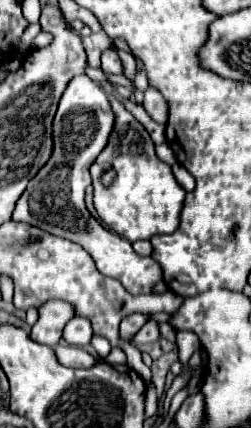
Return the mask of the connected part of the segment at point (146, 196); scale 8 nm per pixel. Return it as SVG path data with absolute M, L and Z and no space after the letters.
M100 82L100 86L110 94L110 104L116 112L116 126L110 134L108 146L90 168L98 216L110 230L130 242L150 240L156 234L172 234L180 226L180 210L186 190L176 182L170 166L156 156L150 134L124 108L116 88L108 82Z

